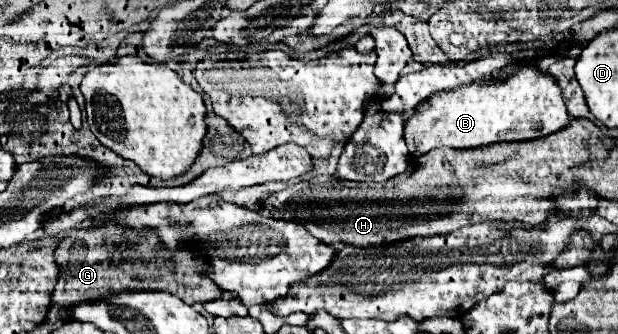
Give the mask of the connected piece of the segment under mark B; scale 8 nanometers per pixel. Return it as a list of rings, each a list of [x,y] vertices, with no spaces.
[[[523,66],[505,82],[477,80],[463,88],[435,92],[417,106],[417,114],[405,126],[411,156],[423,156],[435,148],[481,148],[497,142],[535,140],[567,128],[569,114],[555,78],[535,66]]]

